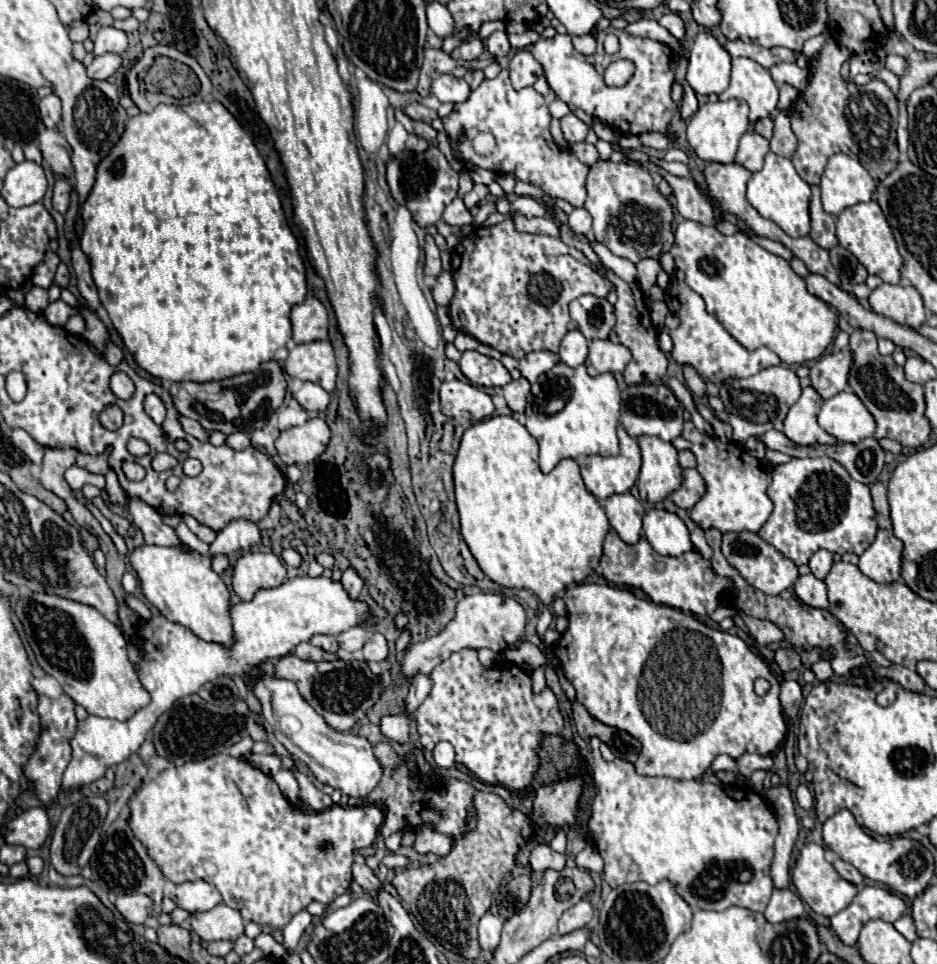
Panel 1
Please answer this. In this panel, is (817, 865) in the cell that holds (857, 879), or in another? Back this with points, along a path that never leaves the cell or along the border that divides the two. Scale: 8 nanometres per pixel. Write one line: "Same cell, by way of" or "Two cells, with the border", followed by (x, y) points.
Two cells, with the border (831, 860), (840, 877), (859, 888)

